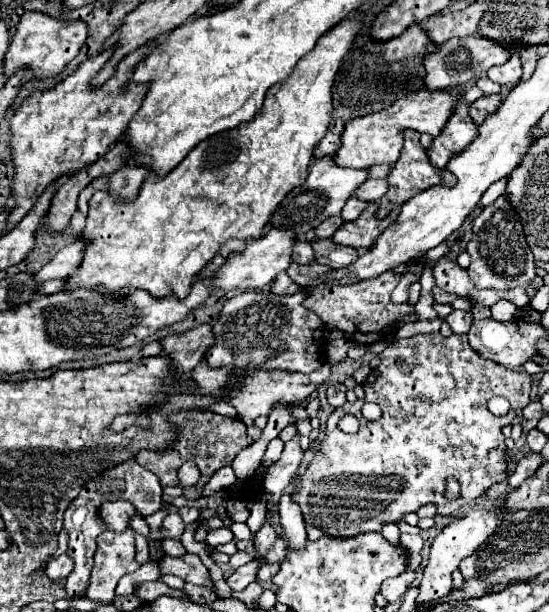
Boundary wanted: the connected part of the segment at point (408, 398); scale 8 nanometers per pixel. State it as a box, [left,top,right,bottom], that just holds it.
[292,333,532,537]

